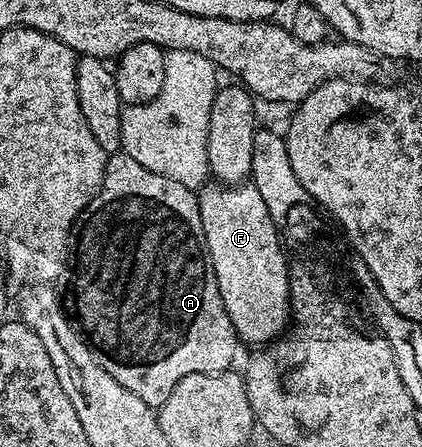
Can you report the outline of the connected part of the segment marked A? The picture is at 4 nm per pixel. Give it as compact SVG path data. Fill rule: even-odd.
M112 153L107 156L102 185L78 220L78 230L74 235L74 258L67 272L67 279L68 292L63 292L62 306L68 318L72 320L72 326L79 331L88 348L94 353L98 365L102 365L102 369L106 369L106 373L110 373L110 377L114 377L118 385L126 385L126 389L130 389L134 397L142 397L142 401L146 401L152 408L159 408L160 404L166 401L166 397L174 393L174 385L178 385L178 381L182 381L186 373L226 371L235 364L232 362L236 359L236 347L238 348L236 330L222 305L218 281L212 268L212 258L208 256L197 192L178 181L170 181L170 177L162 177L162 173L146 169L146 165L138 165L134 157L123 153Z

